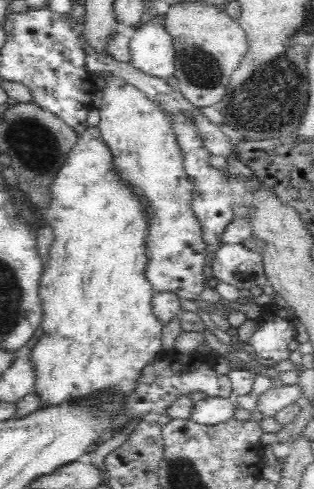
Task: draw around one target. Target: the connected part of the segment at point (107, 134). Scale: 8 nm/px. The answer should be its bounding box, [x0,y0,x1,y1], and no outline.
[96,78,208,299]

